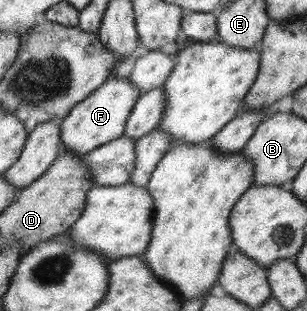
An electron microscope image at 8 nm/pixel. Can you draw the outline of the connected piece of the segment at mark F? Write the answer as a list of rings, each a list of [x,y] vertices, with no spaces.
[[[112,73],[109,78],[93,91],[84,101],[78,102],[66,117],[62,118],[60,126],[60,140],[64,147],[84,156],[88,152],[120,138],[125,134],[125,123],[132,111],[141,91],[131,82],[131,79],[118,78]]]

